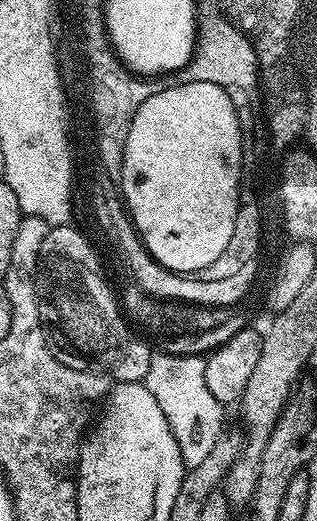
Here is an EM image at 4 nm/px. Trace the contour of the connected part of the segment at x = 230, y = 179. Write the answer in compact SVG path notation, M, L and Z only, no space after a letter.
M170 84L151 94L131 119L127 131L131 159L125 160L125 193L131 193L129 205L137 213L137 225L141 225L145 241L149 241L149 249L167 267L193 269L193 265L205 265L229 241L229 229L233 229L233 192L241 188L241 131L237 112L226 86Z

